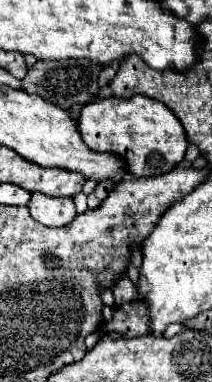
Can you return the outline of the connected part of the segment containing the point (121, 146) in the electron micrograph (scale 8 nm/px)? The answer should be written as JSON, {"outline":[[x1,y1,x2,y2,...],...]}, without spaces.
{"outline":[[109,96,91,100,81,110,79,132,93,152,109,152,123,158,125,170,135,178,153,178,171,172,185,158,189,146,185,130,175,114,165,104,147,96,133,96,127,100]]}

